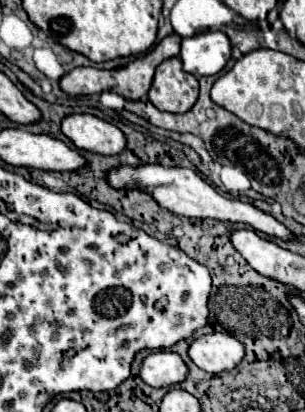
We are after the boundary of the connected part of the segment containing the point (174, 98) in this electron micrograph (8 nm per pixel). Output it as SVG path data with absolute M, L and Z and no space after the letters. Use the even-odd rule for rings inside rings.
M169 58L157 66L149 88L149 100L153 106L165 112L183 114L197 102L197 96L199 82L193 74L187 74L181 68L179 58Z

